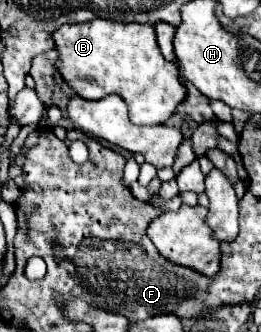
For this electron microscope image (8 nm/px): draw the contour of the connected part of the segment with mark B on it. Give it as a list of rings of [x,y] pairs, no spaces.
[[[107,19],[67,23],[53,33],[53,41],[59,51],[55,69],[65,83],[83,99],[101,99],[109,93],[119,95],[127,103],[129,119],[135,125],[165,123],[185,99],[179,67],[163,59],[151,25]]]

